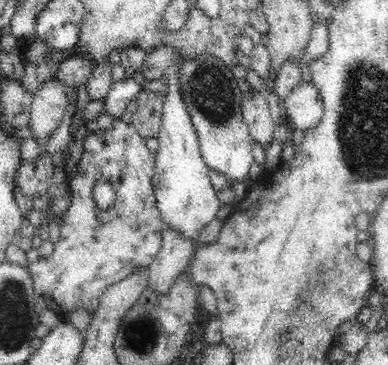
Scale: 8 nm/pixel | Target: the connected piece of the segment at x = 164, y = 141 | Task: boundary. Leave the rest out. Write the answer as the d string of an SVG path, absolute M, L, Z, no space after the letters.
M174 48L173 63L164 71L167 79L167 94L162 99L162 119L159 140L159 148L155 154L155 174L152 178L154 184L155 200L160 210L161 220L165 225L179 231L184 237L189 237L197 244L200 231L216 219L216 213L220 209L220 199L216 196L217 191L213 188L209 178L209 167L203 162L199 139L190 114L186 109L183 97L180 93L178 72L179 67L184 65L187 59L182 52Z

